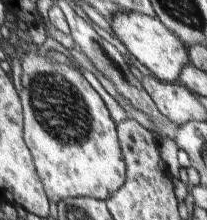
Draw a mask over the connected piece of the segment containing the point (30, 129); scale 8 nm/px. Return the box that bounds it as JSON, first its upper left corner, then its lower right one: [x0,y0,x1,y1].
[20,47,126,201]

